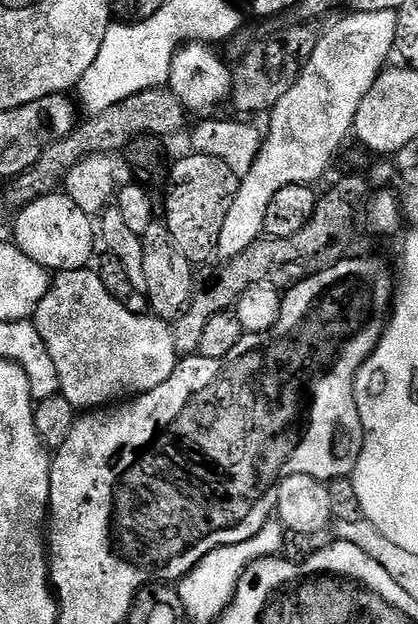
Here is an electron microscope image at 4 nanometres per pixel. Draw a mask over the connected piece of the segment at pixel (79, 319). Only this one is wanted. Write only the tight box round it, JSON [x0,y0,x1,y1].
[34,267,180,410]

